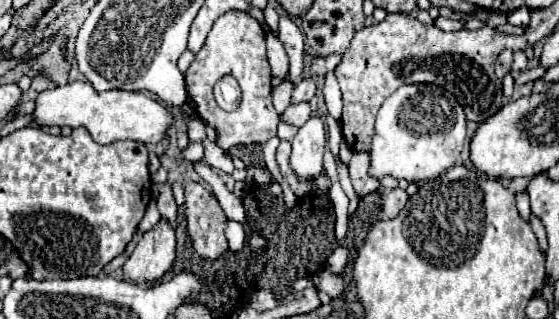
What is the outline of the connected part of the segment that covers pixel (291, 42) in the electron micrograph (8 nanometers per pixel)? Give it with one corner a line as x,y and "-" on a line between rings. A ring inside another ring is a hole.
286,16
280,18
280,32
278,32
280,42
286,48
286,54
290,58
290,72
286,74
286,80
278,80
273,77
272,86
290,82
294,86
298,86
304,78
304,36
300,32
300,28

